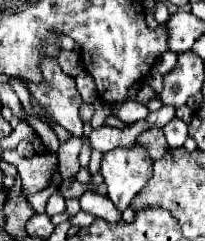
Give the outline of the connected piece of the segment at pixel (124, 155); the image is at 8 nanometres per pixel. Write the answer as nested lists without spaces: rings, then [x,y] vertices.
[[[135,143],[128,149],[115,148],[104,154],[100,174],[108,186],[108,198],[124,210],[144,188],[153,172],[153,160],[144,146]]]

